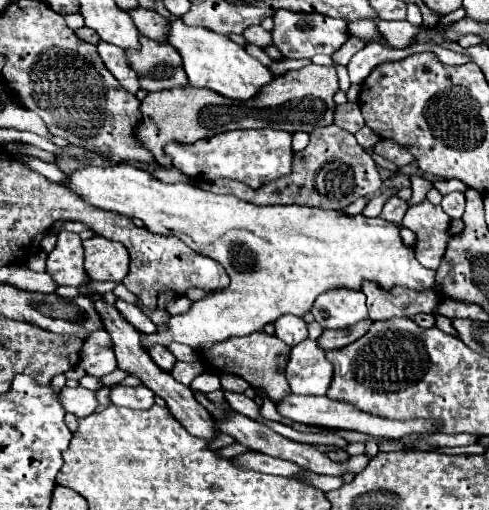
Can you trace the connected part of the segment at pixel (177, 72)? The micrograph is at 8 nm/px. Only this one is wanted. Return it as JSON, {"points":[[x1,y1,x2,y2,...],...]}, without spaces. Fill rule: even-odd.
{"points":[[141,36,141,50,125,50,131,68,139,74,141,88,157,92,173,86,187,86,183,60,171,44,159,44]]}

